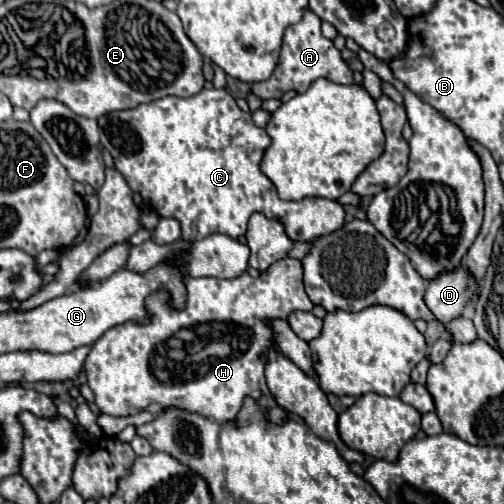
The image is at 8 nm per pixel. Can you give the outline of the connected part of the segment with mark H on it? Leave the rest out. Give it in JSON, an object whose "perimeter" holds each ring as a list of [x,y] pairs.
{"perimeter":[[[283,258],[271,264],[259,278],[251,278],[243,272],[237,278],[183,278],[187,288],[185,308],[173,308],[171,296],[165,288],[155,290],[145,300],[147,322],[123,322],[107,330],[91,348],[85,358],[87,384],[95,394],[95,404],[103,414],[111,416],[133,416],[139,410],[149,410],[151,414],[163,412],[163,408],[177,406],[189,412],[199,412],[211,420],[227,422],[233,420],[241,408],[245,396],[259,398],[267,394],[267,384],[263,376],[267,350],[273,348],[273,332],[263,322],[265,318],[287,318],[295,310],[311,310],[303,280],[301,262],[293,258]]]}

